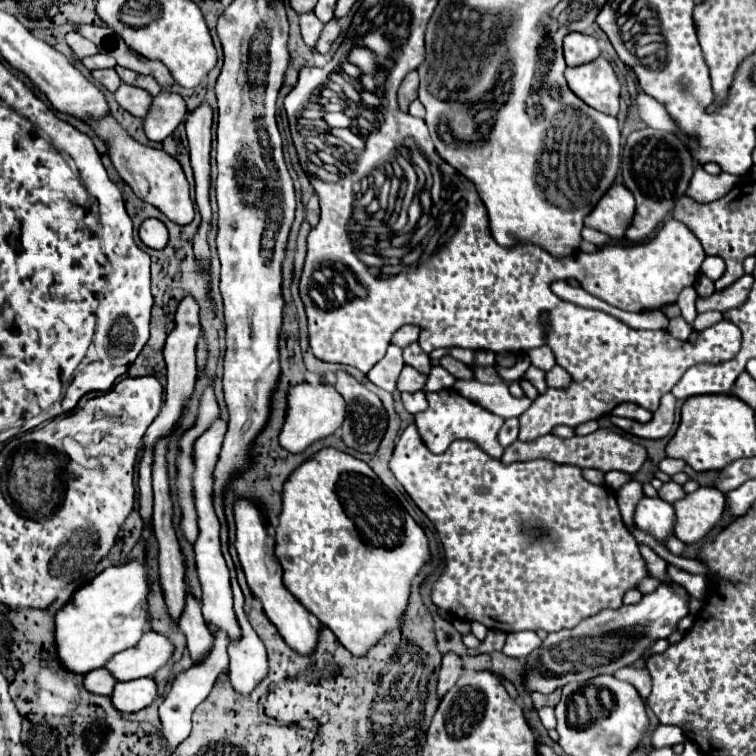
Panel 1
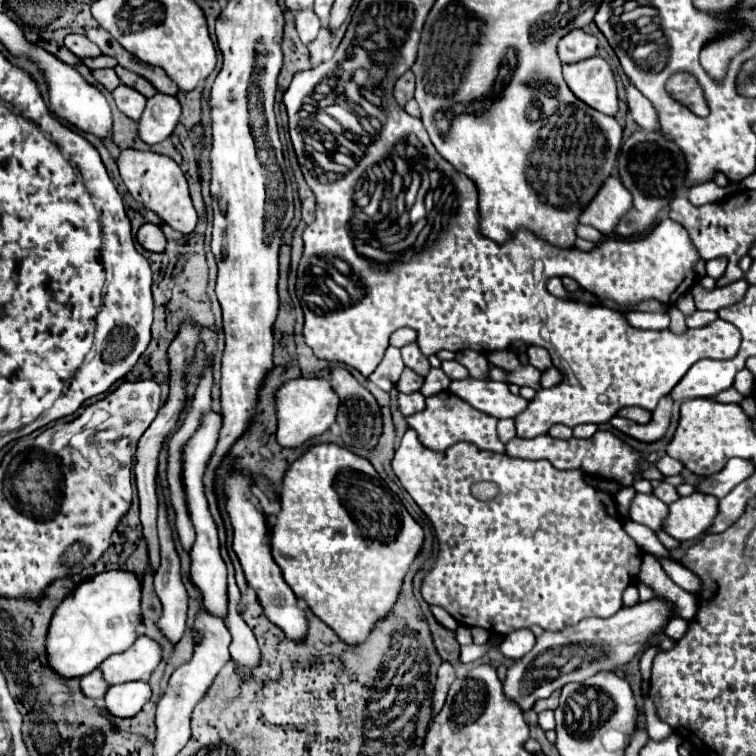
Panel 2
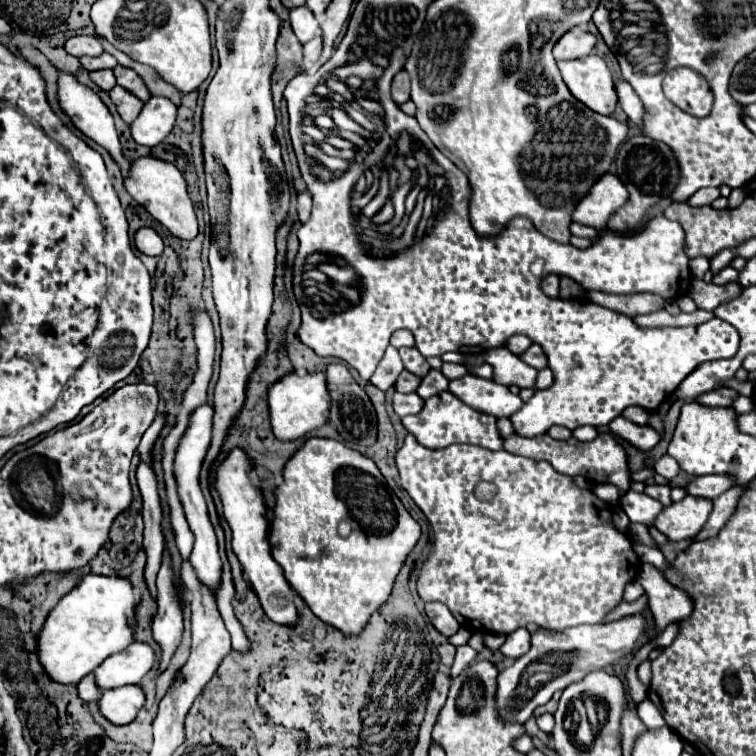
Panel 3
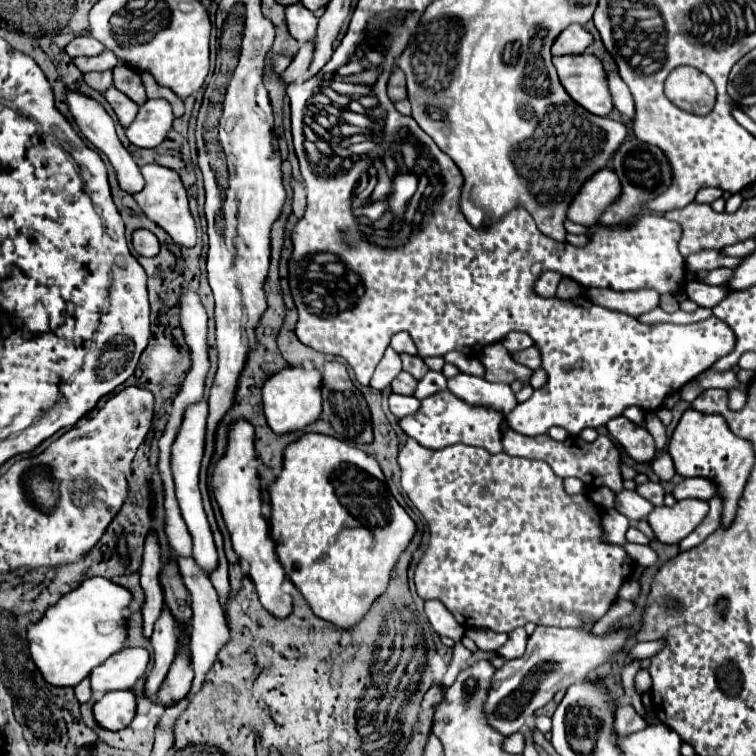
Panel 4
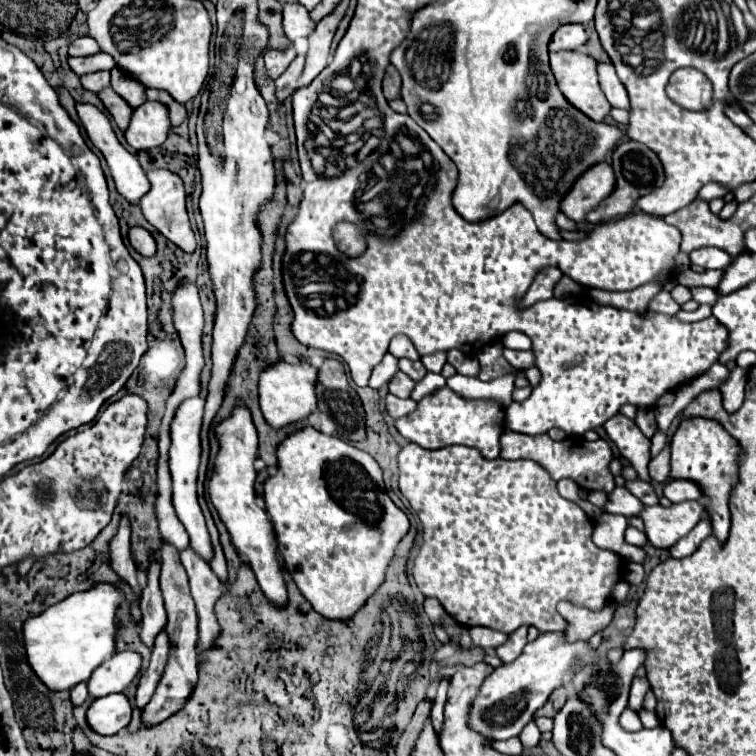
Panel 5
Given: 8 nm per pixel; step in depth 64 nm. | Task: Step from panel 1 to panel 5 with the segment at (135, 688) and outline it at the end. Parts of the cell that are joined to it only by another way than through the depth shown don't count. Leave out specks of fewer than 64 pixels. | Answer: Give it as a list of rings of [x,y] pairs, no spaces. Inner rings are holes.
[[[112,694],[94,700],[88,708],[88,724],[98,734],[116,734],[128,726],[132,718],[132,706],[126,694]]]

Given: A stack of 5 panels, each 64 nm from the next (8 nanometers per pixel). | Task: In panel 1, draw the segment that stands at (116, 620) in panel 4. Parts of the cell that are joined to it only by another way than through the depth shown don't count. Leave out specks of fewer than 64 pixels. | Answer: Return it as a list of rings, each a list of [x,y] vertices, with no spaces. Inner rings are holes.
[[[138,560],[110,566],[104,572],[100,572],[90,584],[82,586],[72,596],[72,600],[56,614],[56,646],[58,646],[58,656],[64,664],[64,668],[78,672],[78,674],[86,674],[90,670],[102,668],[114,654],[136,646],[140,636],[144,634],[144,628],[146,630],[150,628],[148,596],[150,596],[148,566],[146,566],[146,562],[138,562]]]

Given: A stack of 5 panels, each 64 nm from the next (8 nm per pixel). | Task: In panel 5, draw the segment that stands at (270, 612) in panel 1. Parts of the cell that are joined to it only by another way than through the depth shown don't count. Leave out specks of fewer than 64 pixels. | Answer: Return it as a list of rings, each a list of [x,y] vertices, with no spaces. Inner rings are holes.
[[[240,406],[232,412],[230,418],[218,424],[216,428],[218,440],[220,440],[220,452],[214,462],[214,472],[208,482],[208,492],[214,508],[218,510],[224,526],[230,532],[232,544],[236,552],[248,562],[252,568],[260,590],[268,598],[270,604],[276,604],[276,608],[284,608],[288,604],[288,592],[284,586],[284,576],[282,576],[282,564],[276,552],[276,540],[274,540],[274,530],[268,520],[268,514],[264,508],[256,504],[256,448],[258,448],[258,434],[252,424],[250,412]]]

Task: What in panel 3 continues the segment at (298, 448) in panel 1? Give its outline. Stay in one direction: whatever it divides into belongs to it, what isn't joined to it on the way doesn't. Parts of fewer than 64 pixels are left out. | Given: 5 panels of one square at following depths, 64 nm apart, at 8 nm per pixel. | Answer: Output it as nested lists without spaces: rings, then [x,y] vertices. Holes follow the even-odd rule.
[[[322,372],[298,376],[290,374],[280,378],[268,390],[268,406],[272,416],[272,430],[280,442],[292,442],[308,436],[312,430],[328,424],[328,406],[332,398],[328,396],[326,376]]]

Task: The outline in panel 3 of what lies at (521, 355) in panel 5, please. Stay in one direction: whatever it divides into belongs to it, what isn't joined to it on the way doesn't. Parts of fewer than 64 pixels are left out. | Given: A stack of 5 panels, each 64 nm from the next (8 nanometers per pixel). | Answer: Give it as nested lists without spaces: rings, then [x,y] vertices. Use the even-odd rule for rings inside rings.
[[[532,344],[520,358],[522,358],[526,364],[530,364],[532,368],[536,368],[536,370],[542,370],[542,368],[548,366],[548,360],[546,360],[546,356],[544,356],[544,350],[542,350],[540,346],[536,346],[536,344]]]

